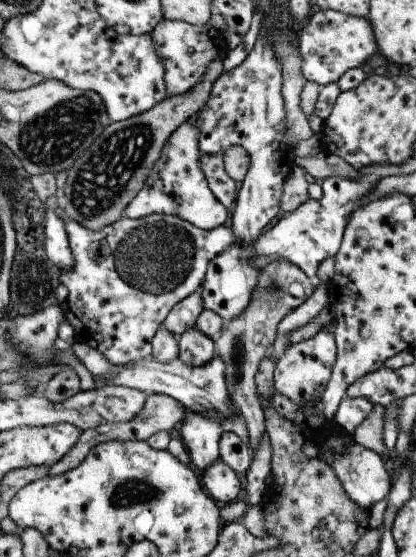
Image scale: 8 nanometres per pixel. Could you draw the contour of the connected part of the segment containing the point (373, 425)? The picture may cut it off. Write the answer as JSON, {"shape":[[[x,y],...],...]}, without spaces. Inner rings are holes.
{"shape":[[[375,405],[370,410],[369,416],[365,417],[350,434],[351,440],[380,455],[383,455],[387,450],[383,443],[385,409],[386,407],[383,405]]]}

